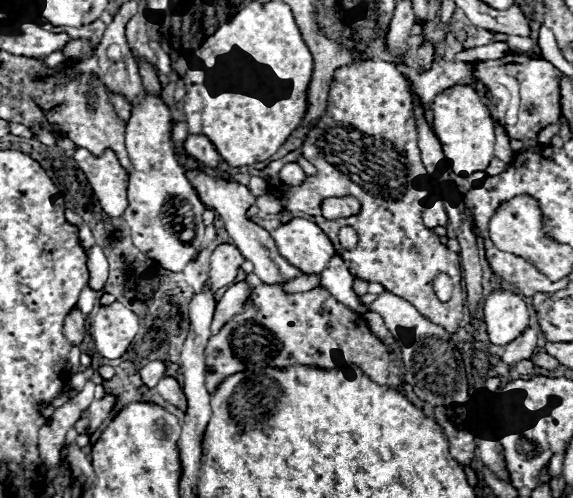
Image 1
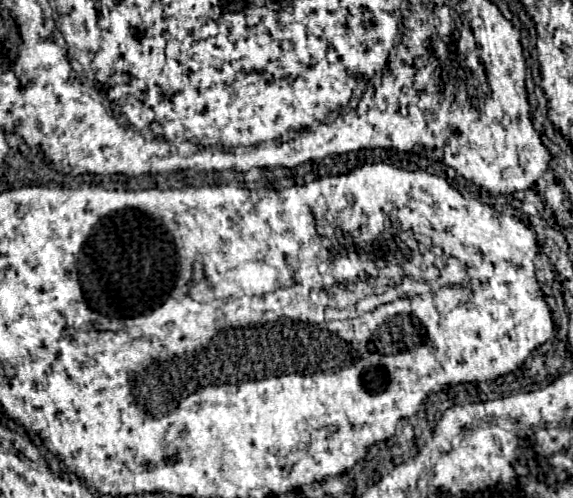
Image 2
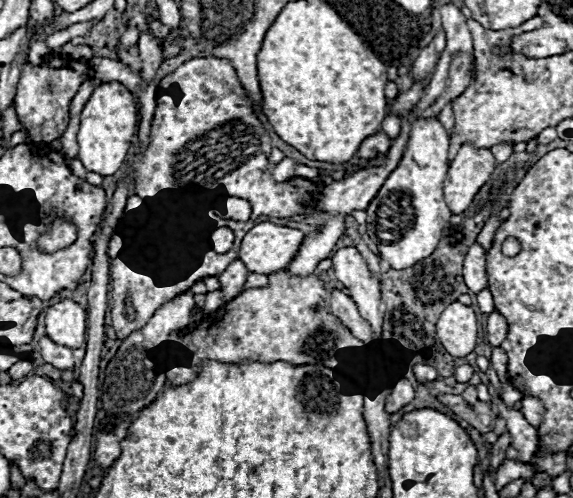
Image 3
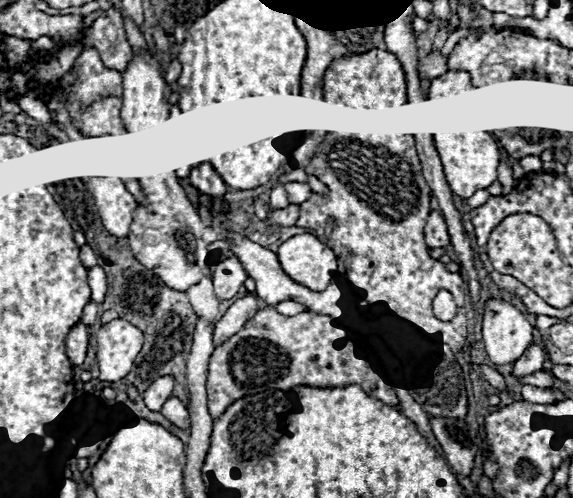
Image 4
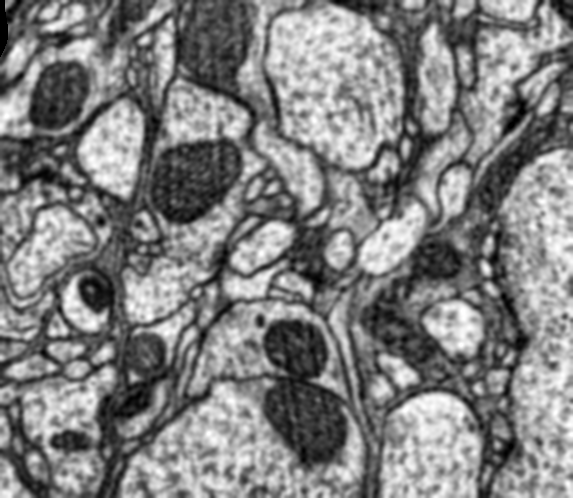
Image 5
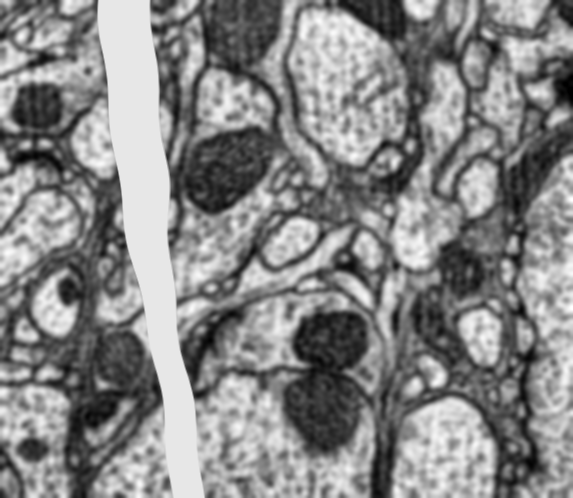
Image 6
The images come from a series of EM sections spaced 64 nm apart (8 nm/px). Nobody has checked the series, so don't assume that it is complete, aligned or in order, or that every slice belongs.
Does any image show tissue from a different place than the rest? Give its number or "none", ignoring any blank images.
2

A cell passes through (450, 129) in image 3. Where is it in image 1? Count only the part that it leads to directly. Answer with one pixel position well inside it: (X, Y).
(123, 109)

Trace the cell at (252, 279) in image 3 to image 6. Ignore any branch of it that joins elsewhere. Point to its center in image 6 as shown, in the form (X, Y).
(312, 283)

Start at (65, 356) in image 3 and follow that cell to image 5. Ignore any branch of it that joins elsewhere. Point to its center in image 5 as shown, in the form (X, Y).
(57, 329)

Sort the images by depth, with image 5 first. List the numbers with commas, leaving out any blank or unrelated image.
5, 6, 4, 1, 3

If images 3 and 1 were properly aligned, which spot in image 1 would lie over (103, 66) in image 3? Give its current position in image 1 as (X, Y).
(469, 66)

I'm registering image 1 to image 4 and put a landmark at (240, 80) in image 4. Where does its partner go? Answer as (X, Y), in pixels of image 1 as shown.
(243, 101)

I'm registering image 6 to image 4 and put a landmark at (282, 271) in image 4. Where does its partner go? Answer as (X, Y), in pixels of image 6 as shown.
(316, 248)

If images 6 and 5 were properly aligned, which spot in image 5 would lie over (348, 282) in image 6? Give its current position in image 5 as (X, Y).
(308, 289)

